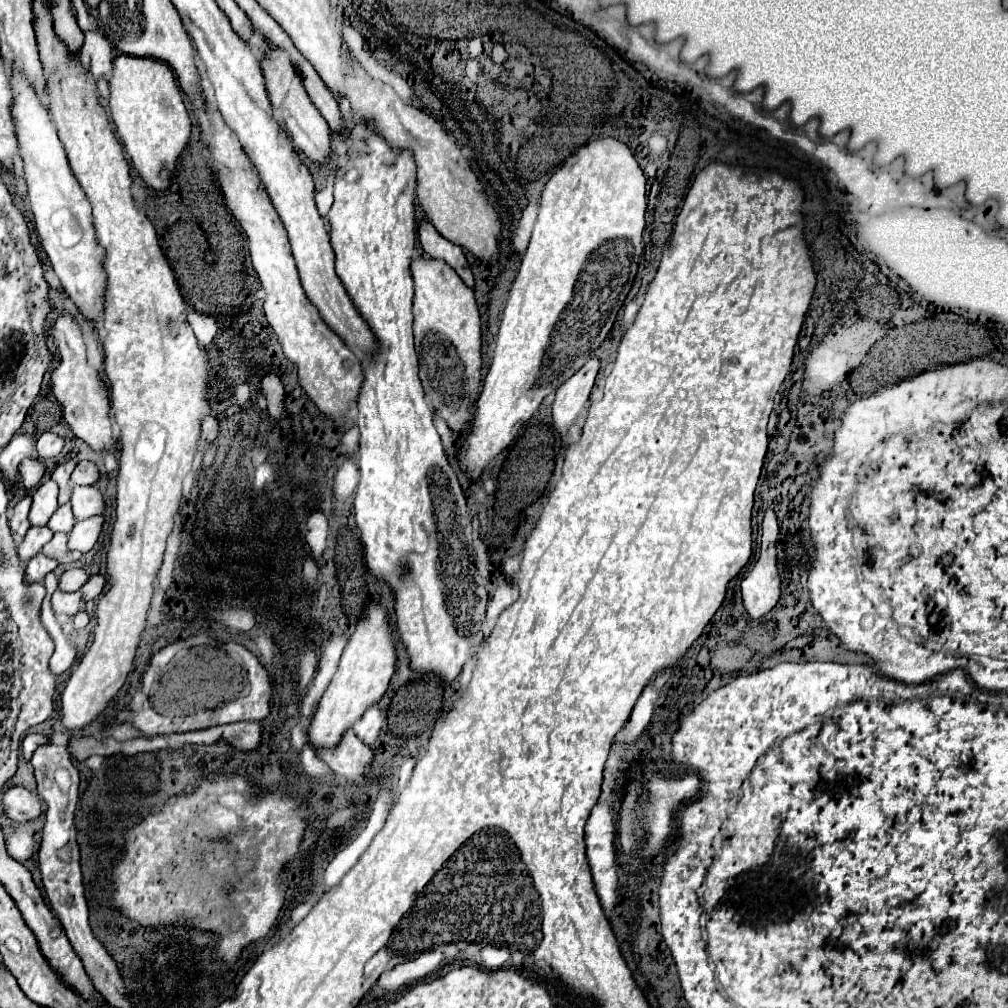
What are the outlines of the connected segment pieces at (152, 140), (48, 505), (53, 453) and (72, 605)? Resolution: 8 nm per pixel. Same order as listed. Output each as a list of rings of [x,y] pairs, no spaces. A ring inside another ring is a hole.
[[[120,54],[112,60],[110,112],[120,142],[148,188],[166,190],[180,152],[186,148],[192,122],[170,66],[154,58]]]
[[[46,480],[32,496],[32,510],[30,510],[30,524],[44,526],[48,524],[50,516],[58,508],[58,486],[52,480]]]
[[[44,432],[38,438],[38,454],[42,460],[56,458],[62,452],[62,448],[64,448],[64,440],[54,432]]]
[[[56,590],[54,596],[52,596],[52,608],[56,610],[56,614],[66,614],[66,616],[74,616],[78,610],[80,610],[80,604],[82,604],[82,594],[80,592],[62,592],[62,590]]]

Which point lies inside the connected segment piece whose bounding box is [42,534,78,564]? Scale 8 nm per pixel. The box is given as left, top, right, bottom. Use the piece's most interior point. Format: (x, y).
(56, 548)

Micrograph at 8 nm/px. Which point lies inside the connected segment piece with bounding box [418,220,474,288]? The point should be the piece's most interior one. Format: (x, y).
(432, 244)

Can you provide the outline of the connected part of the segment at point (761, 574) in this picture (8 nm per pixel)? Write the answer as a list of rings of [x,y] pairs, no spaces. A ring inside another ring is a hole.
[[[772,508],[766,510],[762,520],[762,538],[760,538],[760,558],[742,580],[744,606],[750,618],[762,618],[768,614],[780,600],[780,574],[776,566],[776,536],[778,522]]]

